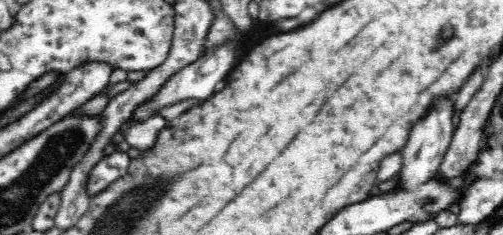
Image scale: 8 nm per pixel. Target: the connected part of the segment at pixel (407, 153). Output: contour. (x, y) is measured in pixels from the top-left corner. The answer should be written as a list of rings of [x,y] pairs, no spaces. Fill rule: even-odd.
[[[446,97],[436,99],[434,105],[432,105],[432,109],[426,113],[426,117],[422,117],[416,123],[416,129],[412,129],[410,139],[408,139],[406,145],[401,149],[403,164],[399,171],[399,175],[401,176],[395,188],[411,190],[436,176],[455,133],[452,119],[454,119],[454,101],[446,99]]]

